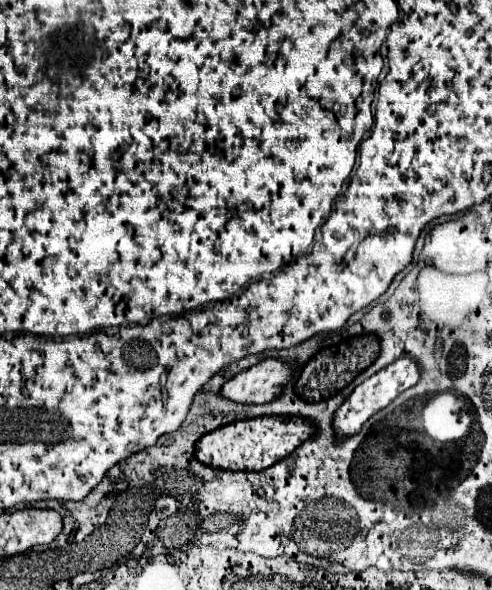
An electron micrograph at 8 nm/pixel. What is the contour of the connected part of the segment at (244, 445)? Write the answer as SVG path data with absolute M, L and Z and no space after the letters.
M260 416L254 420L232 422L218 428L216 432L210 432L196 444L196 460L220 470L262 472L284 460L296 446L300 446L300 442L308 440L312 434L314 430L308 426L308 422L290 416Z

